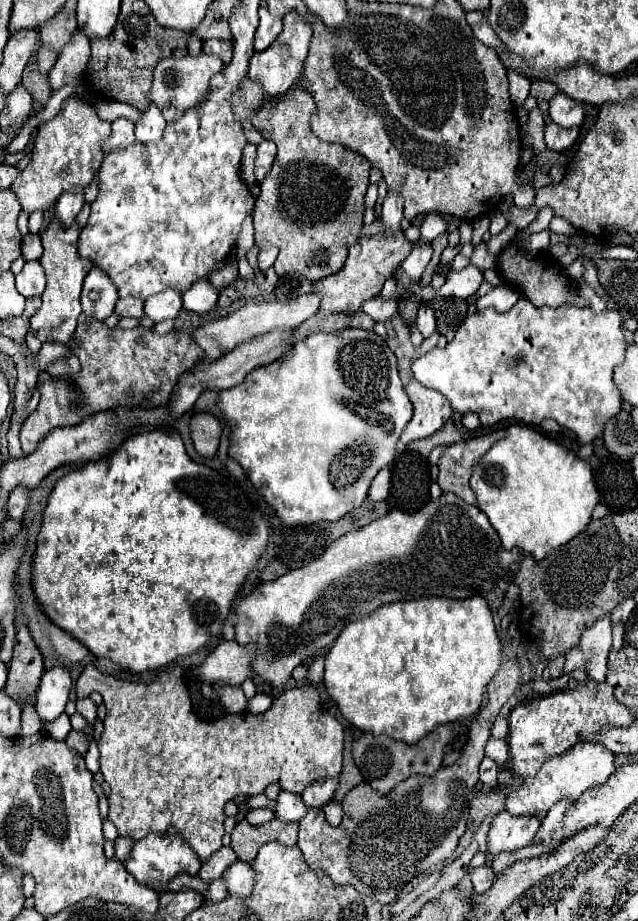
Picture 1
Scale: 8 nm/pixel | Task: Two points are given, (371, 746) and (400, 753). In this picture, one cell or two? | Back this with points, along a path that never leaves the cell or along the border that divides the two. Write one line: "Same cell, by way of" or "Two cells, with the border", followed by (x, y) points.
Same cell, by way of (385, 751)

